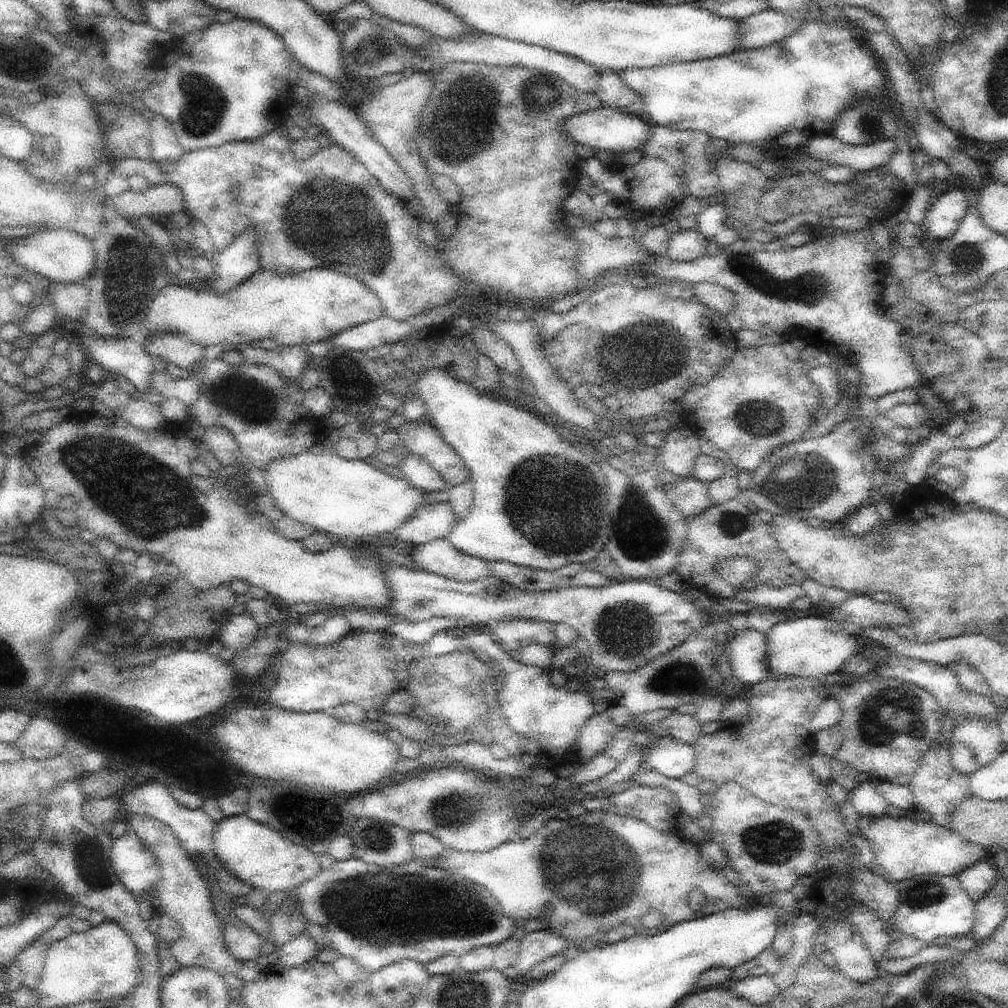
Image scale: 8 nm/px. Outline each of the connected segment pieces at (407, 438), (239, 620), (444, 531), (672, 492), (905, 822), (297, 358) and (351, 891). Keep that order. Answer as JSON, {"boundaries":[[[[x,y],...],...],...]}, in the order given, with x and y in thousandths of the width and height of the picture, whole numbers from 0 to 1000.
{"boundaries":[[[[424,413],[414,419],[400,419],[393,427],[407,448],[425,455],[444,481],[467,476],[467,468],[460,455],[442,438]]],[[[237,607],[230,610],[222,619],[220,628],[215,634],[220,637],[221,641],[230,643],[235,650],[252,637],[256,624],[257,621],[248,610]]],[[[433,497],[411,507],[410,512],[396,522],[392,529],[397,538],[417,542],[430,536],[443,535],[453,518],[446,497]]],[[[694,475],[660,480],[663,494],[682,512],[689,513],[709,501],[703,489],[703,481]]],[[[878,808],[874,811],[853,810],[850,815],[851,827],[859,829],[868,847],[869,855],[878,863],[877,870],[888,877],[908,870],[909,868],[949,868],[951,863],[968,857],[979,849],[979,842],[971,837],[956,833],[946,822],[936,820],[928,815],[903,813],[901,808],[897,811],[887,811]]],[[[243,341],[239,344],[242,355],[255,362],[264,362],[275,367],[285,378],[296,380],[304,361],[309,358],[309,353],[299,343],[278,342],[272,346],[264,347],[255,341]]],[[[352,849],[344,854],[331,854],[326,862],[319,862],[296,881],[295,900],[305,914],[324,920],[327,935],[339,949],[357,953],[367,967],[390,954],[409,952],[423,958],[440,947],[456,950],[475,938],[491,939],[510,930],[513,921],[510,912],[499,904],[499,899],[481,879],[425,859],[416,851],[409,852],[403,859],[391,859],[391,865],[389,861],[377,861]]]]}

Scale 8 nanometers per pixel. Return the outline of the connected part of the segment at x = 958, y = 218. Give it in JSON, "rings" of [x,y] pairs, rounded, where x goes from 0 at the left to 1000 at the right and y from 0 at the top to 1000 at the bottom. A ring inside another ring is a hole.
{"rings":[[[942,188],[925,199],[917,220],[921,234],[933,239],[948,232],[959,211],[961,201],[956,188]]]}

